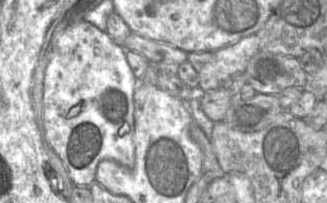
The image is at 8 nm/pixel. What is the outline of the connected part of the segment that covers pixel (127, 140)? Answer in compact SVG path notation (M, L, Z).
M81 21L62 31L56 38L50 52L45 70L42 96L42 130L48 146L59 156L65 165L68 175L74 185L89 187L95 182L98 164L103 160L113 160L121 166L133 168L135 164L135 145L133 136L134 124L134 93L140 81L134 76L126 59L126 50L115 43L107 32L101 31L87 21Z

